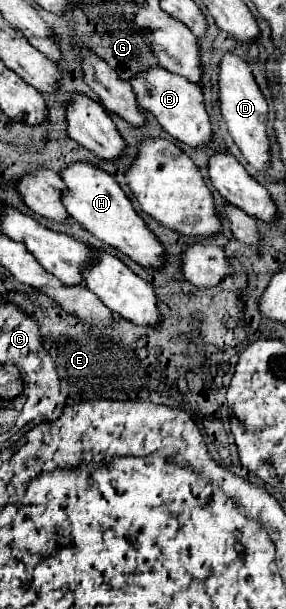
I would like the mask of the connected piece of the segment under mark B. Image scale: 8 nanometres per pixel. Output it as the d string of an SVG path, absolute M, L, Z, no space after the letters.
M152 67L146 73L136 75L130 83L134 87L140 107L150 111L170 137L174 137L176 141L182 141L184 145L192 149L208 147L212 143L214 133L210 125L210 115L204 107L204 95L202 95L200 85L194 85L188 79L182 79L180 75L174 75L160 67Z

